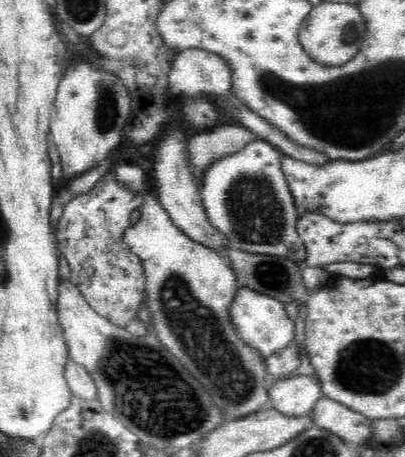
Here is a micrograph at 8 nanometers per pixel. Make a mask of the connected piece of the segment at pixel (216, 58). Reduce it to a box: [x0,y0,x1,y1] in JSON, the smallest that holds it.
[169,48,232,98]

